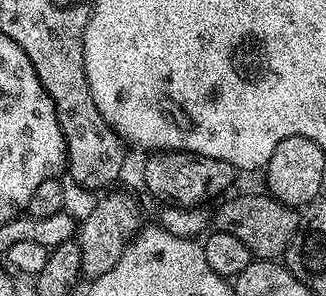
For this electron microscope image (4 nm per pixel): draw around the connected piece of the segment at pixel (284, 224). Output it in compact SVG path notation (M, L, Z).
M245 193L242 197L233 196L226 196L220 202L222 205L217 209L217 217L215 213L216 231L227 231L227 235L235 235L235 239L239 239L253 252L254 258L266 261L284 258L298 236L302 214L294 206L275 200L272 195L260 197L257 193Z

